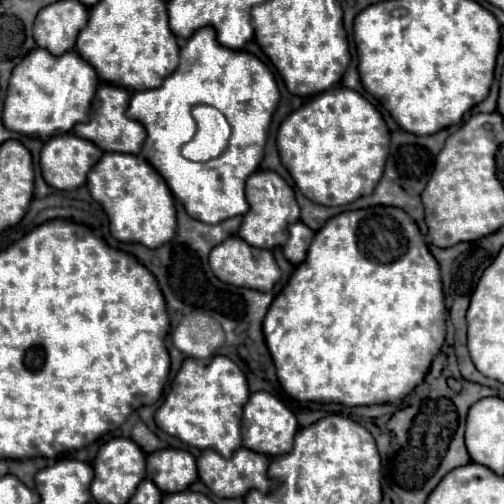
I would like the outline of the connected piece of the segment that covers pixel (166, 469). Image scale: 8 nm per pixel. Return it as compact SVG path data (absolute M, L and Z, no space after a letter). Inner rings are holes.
M166 448L148 456L146 462L148 478L166 494L182 492L198 480L196 460L186 450Z

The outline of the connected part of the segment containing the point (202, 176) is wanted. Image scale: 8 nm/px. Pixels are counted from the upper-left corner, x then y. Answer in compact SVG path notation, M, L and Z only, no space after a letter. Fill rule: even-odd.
M206 26L186 40L180 50L178 70L160 88L132 94L126 114L146 126L148 136L142 146L142 156L166 178L172 194L184 204L186 212L206 224L220 224L222 220L248 212L244 184L262 162L268 126L278 100L280 92L270 68L248 52L220 46L214 30ZM198 104L220 110L232 128L228 148L208 162L190 162L182 156L184 142L192 140L194 134L190 112Z

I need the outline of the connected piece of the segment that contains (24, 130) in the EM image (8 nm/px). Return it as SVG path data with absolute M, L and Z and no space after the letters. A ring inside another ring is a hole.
M34 48L12 70L2 122L12 132L36 136L40 140L70 132L78 122L86 122L86 110L90 110L90 98L94 98L98 82L94 68L82 60L80 54L66 52L62 56L52 56L44 48Z

